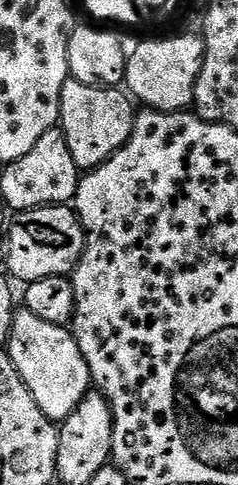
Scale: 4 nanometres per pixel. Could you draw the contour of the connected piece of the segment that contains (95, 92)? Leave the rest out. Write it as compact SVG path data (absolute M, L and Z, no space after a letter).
M73 79L64 83L64 91L60 95L58 120L64 139L68 139L68 151L72 151L72 159L76 159L79 170L96 169L99 165L103 165L114 152L122 149L126 140L130 138L135 116L135 106L121 88L88 87L88 83L80 83Z

